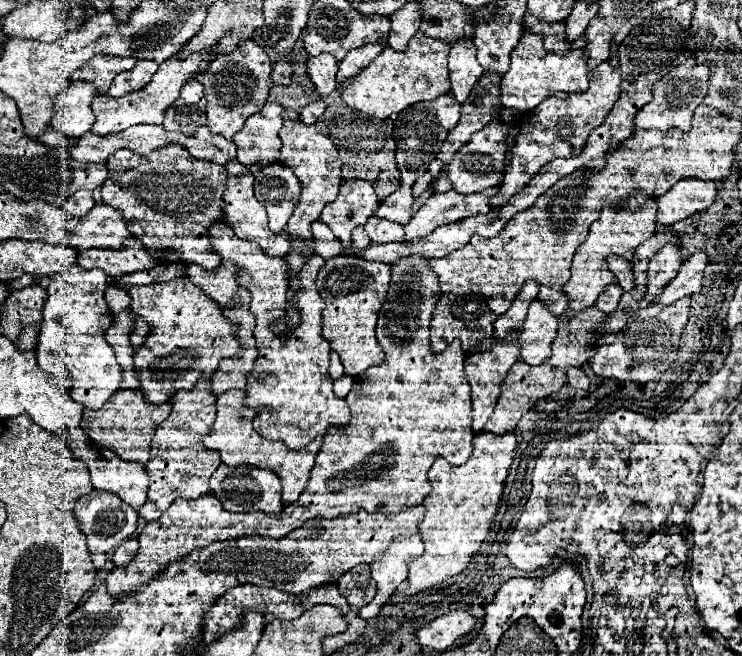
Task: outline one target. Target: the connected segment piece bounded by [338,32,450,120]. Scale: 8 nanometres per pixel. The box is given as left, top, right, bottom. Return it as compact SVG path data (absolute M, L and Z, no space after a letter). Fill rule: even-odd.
M416 32L404 52L386 46L374 58L374 62L366 66L356 78L352 78L346 84L340 84L338 92L342 94L342 100L350 108L386 120L390 118L390 114L398 114L416 102L432 100L450 92L448 54L450 54L450 44L428 38L424 32Z

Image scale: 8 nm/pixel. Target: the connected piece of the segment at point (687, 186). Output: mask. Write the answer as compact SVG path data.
M680 180L672 186L658 202L658 226L670 226L674 222L686 220L696 212L708 210L716 198L716 182L700 180Z

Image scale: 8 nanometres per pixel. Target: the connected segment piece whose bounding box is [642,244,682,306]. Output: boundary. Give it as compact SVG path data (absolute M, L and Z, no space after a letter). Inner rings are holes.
M678 244L664 246L652 260L648 268L648 294L642 300L642 306L652 306L654 298L660 296L660 290L664 290L666 282L670 282L682 264L682 252Z

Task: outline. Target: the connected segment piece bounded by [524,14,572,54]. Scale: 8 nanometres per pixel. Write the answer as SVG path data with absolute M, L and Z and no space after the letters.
M528 14L524 20L524 30L542 34L544 44L546 44L544 48L548 52L564 54L572 48L572 42L564 42L564 22L544 22L544 20L538 20L536 16Z

